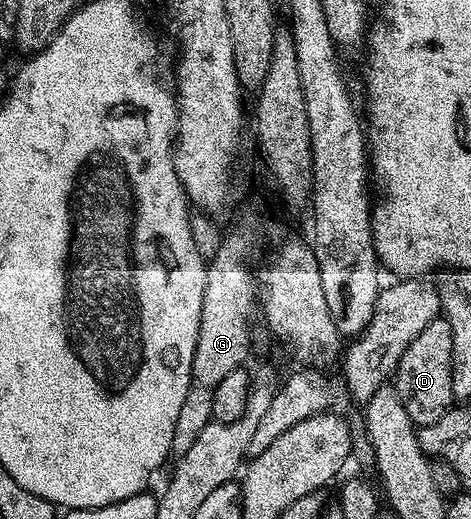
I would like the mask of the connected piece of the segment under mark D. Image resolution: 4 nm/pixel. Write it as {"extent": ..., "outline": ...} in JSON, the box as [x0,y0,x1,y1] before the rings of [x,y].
{"extent":[394,318,453,429],"outline":[[[437,318],[434,322],[430,322],[430,326],[426,326],[426,330],[422,330],[422,334],[418,334],[418,338],[414,338],[410,346],[406,346],[394,373],[394,387],[406,414],[412,419],[417,429],[426,428],[429,424],[438,422],[438,418],[442,418],[445,412],[453,407],[452,343],[450,342],[450,326],[444,319]]]}

